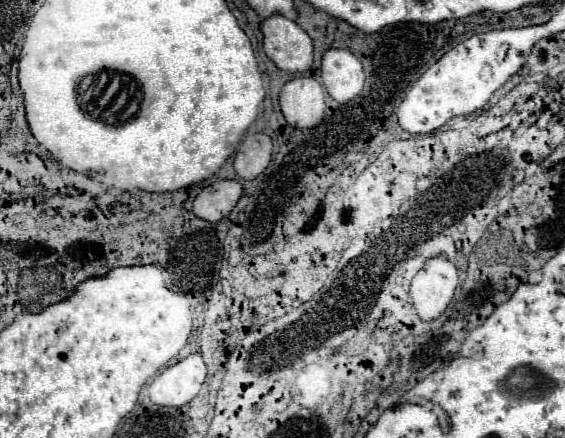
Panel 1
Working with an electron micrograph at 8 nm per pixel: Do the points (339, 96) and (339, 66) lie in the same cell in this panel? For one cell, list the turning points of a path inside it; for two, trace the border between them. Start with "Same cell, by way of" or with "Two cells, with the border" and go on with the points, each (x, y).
Same cell, by way of (334, 80)

